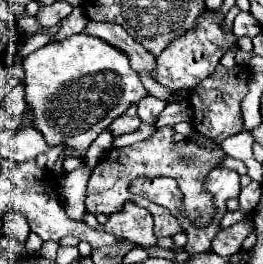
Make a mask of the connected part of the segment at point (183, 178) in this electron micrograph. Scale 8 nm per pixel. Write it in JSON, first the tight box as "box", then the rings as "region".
{"box":[86,127,226,237],"region":[[[160,127],[150,139],[142,141],[142,143],[134,143],[122,149],[112,149],[104,161],[100,161],[90,179],[88,179],[88,189],[86,189],[86,209],[88,213],[104,213],[104,215],[112,215],[118,209],[122,209],[126,203],[136,203],[144,209],[148,209],[154,217],[154,235],[156,237],[170,237],[176,231],[180,233],[180,225],[174,221],[174,215],[164,209],[164,207],[156,207],[156,203],[144,199],[144,197],[136,197],[134,193],[130,193],[128,185],[134,177],[172,177],[180,183],[182,193],[184,193],[184,203],[182,203],[182,213],[186,215],[186,219],[190,219],[190,223],[194,227],[206,227],[212,217],[216,215],[216,203],[214,197],[204,191],[204,177],[210,169],[214,169],[214,163],[218,163],[218,159],[224,159],[226,153],[222,149],[204,149],[200,147],[196,141],[192,139],[184,139],[180,143],[172,141],[172,129],[170,127]]]}

